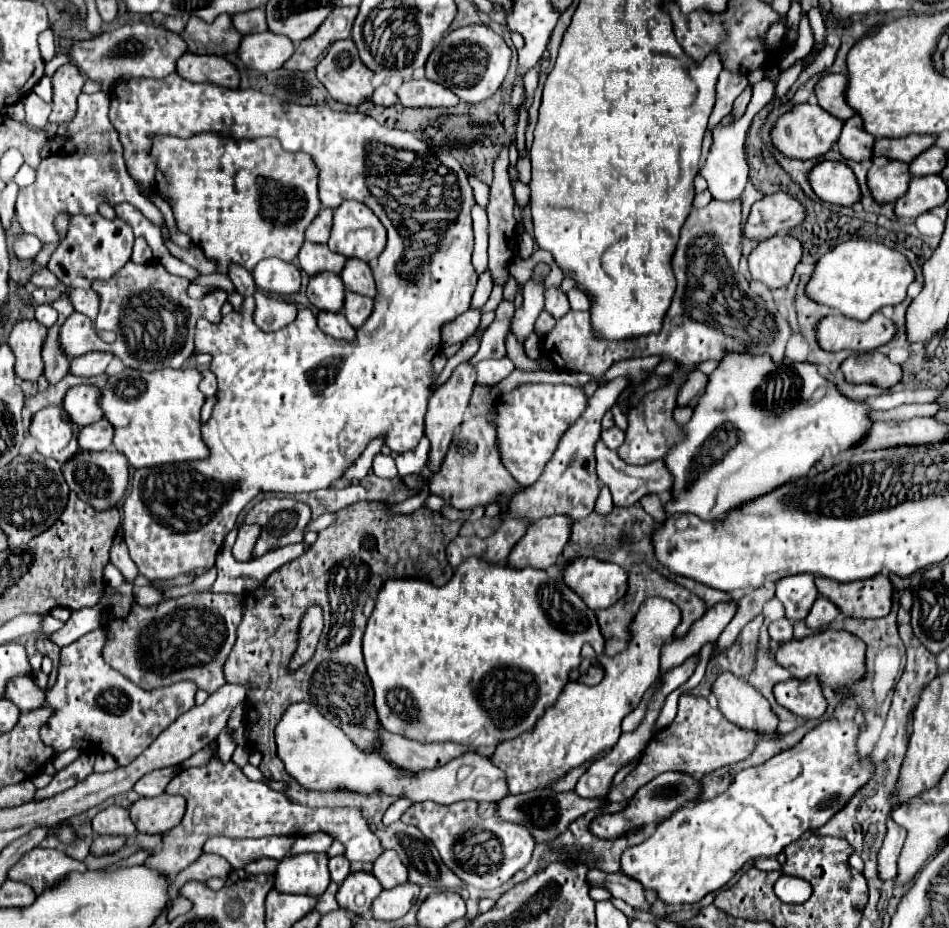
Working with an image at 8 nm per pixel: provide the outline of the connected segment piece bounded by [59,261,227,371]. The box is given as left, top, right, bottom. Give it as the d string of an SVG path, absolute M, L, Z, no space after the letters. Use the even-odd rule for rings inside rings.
M129 261L111 279L95 279L91 287L101 295L99 315L95 321L83 315L71 315L59 333L61 351L69 359L89 351L111 351L125 363L125 367L141 371L157 371L163 367L181 369L195 351L193 337L197 317L203 315L209 321L219 321L221 307L227 301L227 293L223 289L217 289L201 299L191 299L187 295L189 283L183 277L167 273L167 269L159 263L135 265ZM99 329L113 331L117 339L113 343L101 341L97 337Z

